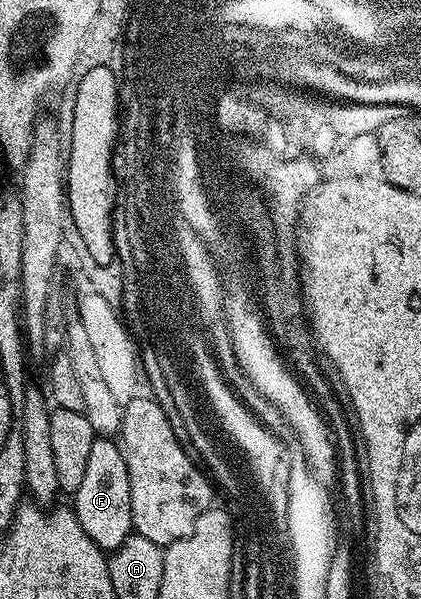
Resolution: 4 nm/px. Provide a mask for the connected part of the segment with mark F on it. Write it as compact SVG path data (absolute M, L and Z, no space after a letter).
M96 437L92 441L92 450L88 452L88 466L80 489L72 492L72 510L75 517L84 525L84 531L96 541L96 545L109 553L114 551L131 534L132 497L128 481L128 465L124 461L121 446L113 438Z

